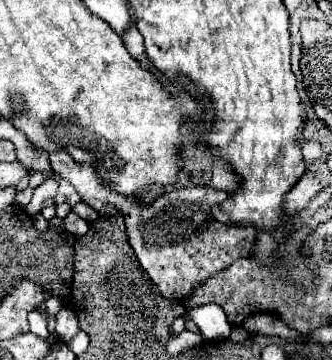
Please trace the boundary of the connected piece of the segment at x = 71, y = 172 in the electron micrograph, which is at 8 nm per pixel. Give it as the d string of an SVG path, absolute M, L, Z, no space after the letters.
M55 151L49 155L53 173L69 181L79 197L91 205L101 215L121 213L125 217L129 245L133 247L141 267L147 271L151 281L159 287L161 295L167 299L181 301L193 291L195 285L205 281L217 271L227 269L235 259L249 257L251 247L257 239L255 229L249 227L229 227L211 217L211 207L227 199L225 191L187 187L167 191L155 201L141 201L131 195L121 195L111 187L105 187L97 177L93 165L77 163L69 153Z

